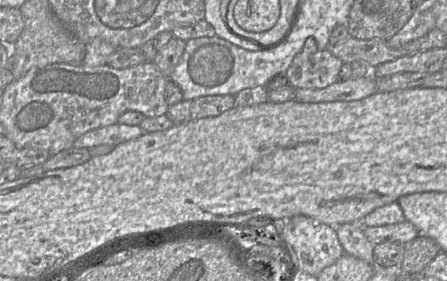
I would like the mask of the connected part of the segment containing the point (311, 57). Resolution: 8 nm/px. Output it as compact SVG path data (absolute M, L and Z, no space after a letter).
M308 37L284 76L293 88L322 89L339 80L342 65L329 49L319 50L316 40Z

